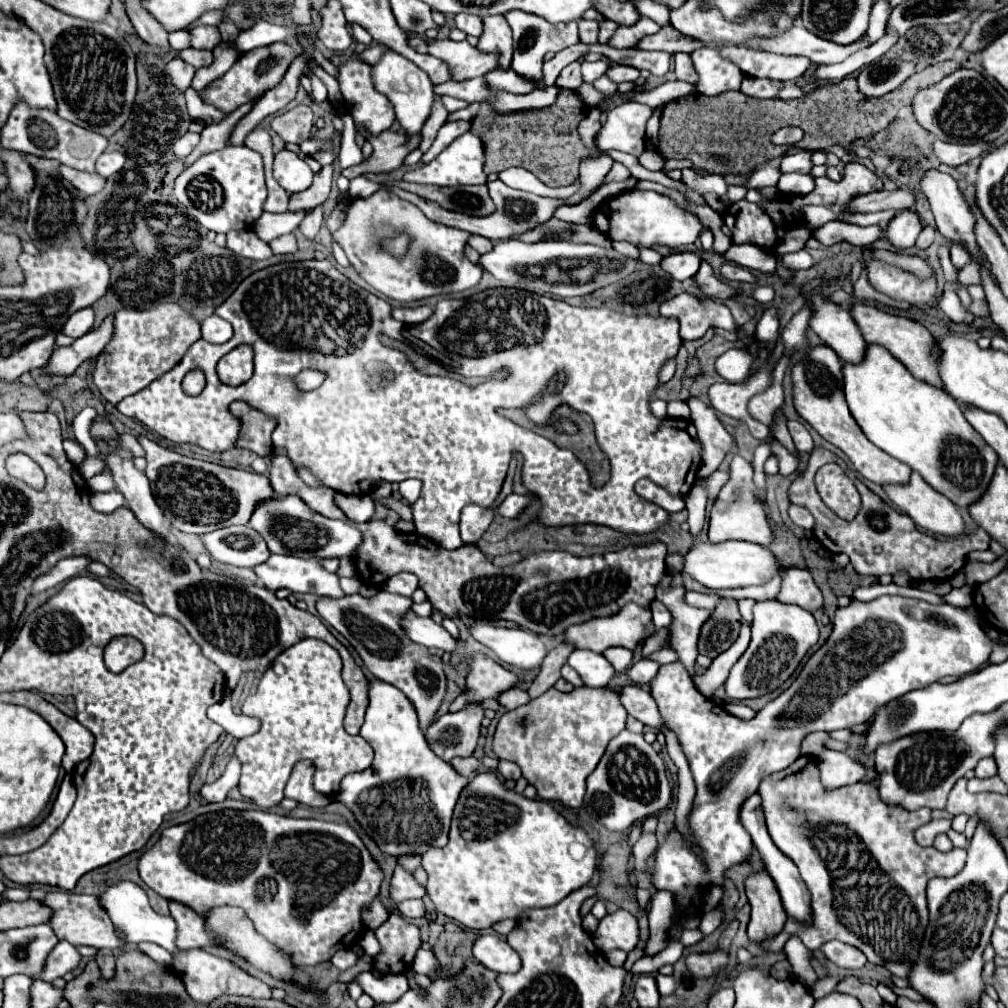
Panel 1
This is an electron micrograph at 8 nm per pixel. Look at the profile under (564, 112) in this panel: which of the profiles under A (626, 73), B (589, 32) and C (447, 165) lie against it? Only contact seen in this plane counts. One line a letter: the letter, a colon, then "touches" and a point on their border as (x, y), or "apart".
A: apart
B: apart
C: touches (483, 150)

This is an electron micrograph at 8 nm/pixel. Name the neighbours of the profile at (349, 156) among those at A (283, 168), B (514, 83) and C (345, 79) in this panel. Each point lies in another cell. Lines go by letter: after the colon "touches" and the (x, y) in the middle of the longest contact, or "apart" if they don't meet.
A: apart
B: apart
C: touches (352, 119)

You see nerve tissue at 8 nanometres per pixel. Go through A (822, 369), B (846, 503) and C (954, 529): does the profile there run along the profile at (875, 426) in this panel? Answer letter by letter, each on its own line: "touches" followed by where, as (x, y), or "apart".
A: touches (862, 430)
B: apart
C: touches (934, 488)

